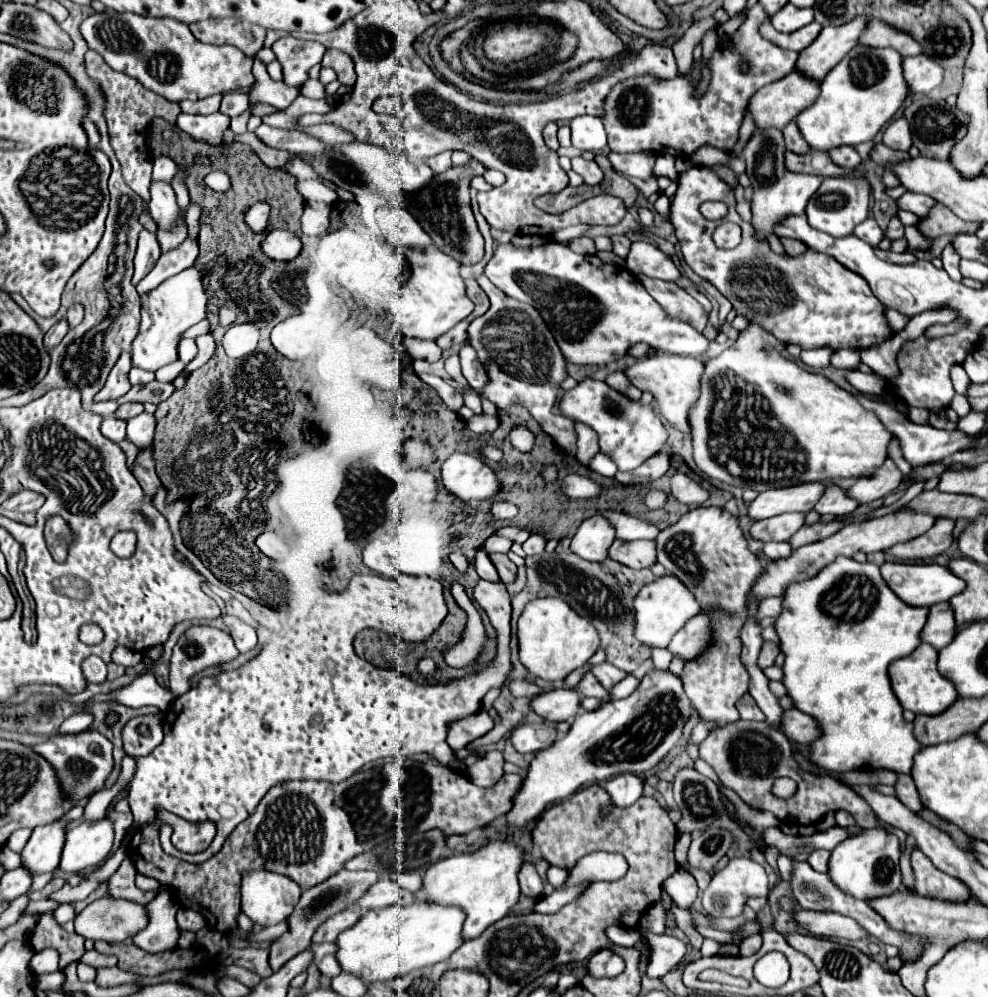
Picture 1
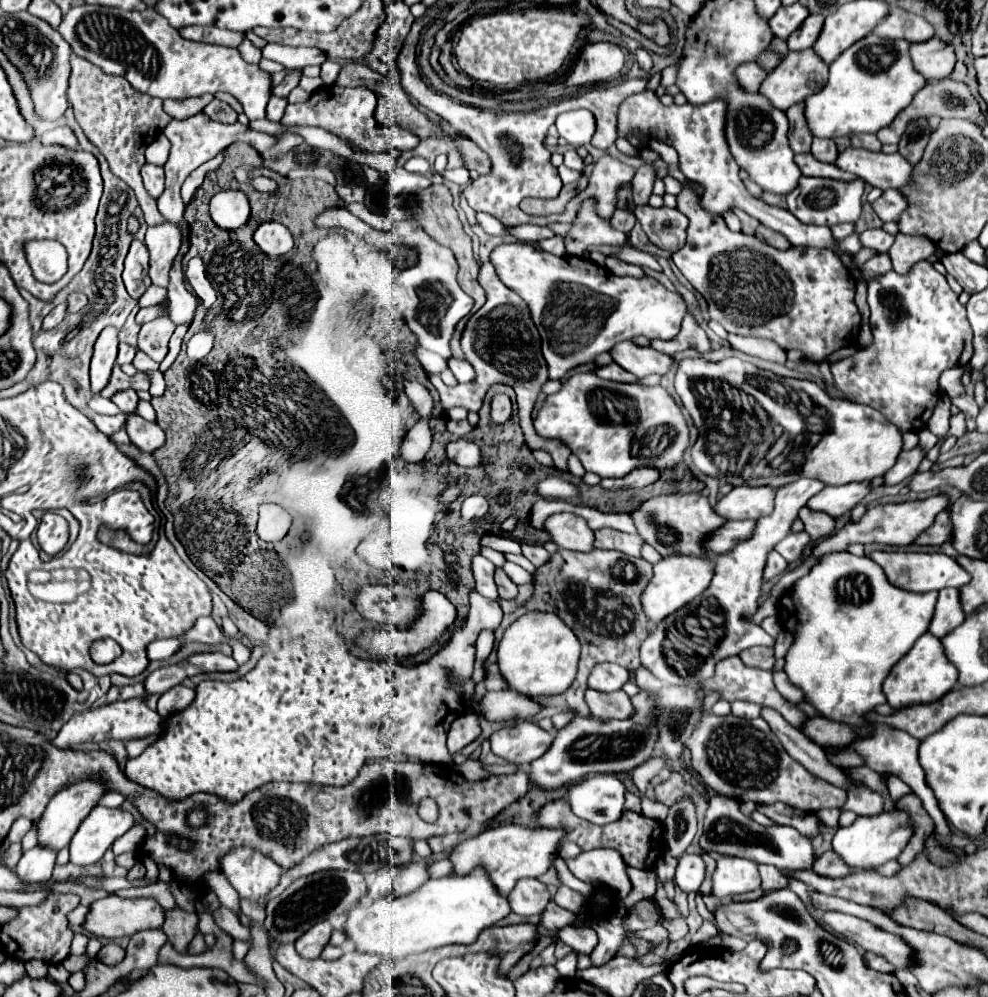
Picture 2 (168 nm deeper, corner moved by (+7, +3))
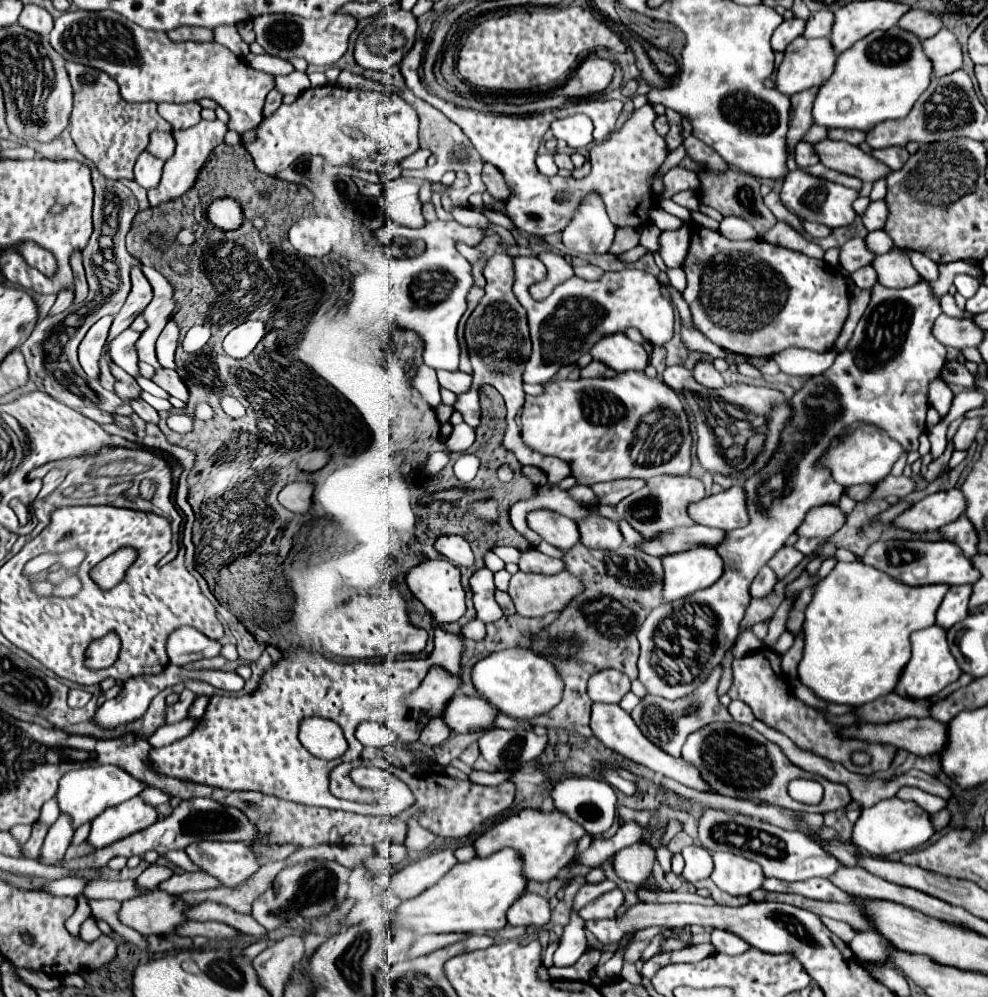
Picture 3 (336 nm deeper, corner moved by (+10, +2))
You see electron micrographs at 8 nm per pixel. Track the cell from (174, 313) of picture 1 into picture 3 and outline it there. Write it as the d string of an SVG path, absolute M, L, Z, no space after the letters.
M127 329L127 331L123 331L123 335L119 335L119 339L115 339L109 345L111 359L133 377L141 377L139 359L137 359L137 351L135 351L137 339L139 339L139 333L133 329Z

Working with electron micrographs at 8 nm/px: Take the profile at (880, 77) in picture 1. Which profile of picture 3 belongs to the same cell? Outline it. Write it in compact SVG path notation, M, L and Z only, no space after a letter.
M891 27L887 31L873 31L869 33L863 41L857 41L851 49L841 53L837 57L837 65L833 75L827 79L827 83L821 85L819 95L815 99L813 107L813 119L817 125L823 125L827 129L831 127L841 127L841 129L859 129L859 131L869 131L881 121L887 119L901 119L907 117L919 95L929 87L931 73L933 73L933 63L923 51L923 41L913 35L907 29L901 27Z

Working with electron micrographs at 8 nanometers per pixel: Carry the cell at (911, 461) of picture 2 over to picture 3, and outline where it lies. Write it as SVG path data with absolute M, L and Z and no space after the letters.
M851 485L851 487L845 489L845 495L859 503L859 501L863 501L863 499L871 493L871 487L873 487L873 485Z

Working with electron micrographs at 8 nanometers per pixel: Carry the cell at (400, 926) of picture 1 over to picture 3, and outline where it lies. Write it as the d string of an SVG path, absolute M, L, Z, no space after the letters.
M505 847L489 857L475 857L467 863L457 863L439 883L415 899L403 901L395 911L401 927L417 935L425 933L487 933L507 925L507 909L525 893L527 877L523 875L523 857L517 849Z

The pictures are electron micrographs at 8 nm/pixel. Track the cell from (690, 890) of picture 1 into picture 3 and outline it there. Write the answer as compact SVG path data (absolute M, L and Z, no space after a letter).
M689 845L683 851L685 857L685 871L683 871L683 879L689 883L707 879L713 871L713 859L709 855L707 849L699 847L699 845Z

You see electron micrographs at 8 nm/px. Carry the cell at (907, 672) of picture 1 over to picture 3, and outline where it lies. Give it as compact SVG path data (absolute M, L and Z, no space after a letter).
M933 625L929 629L917 631L911 635L911 645L913 645L913 657L907 663L907 667L903 669L903 675L895 687L897 695L903 697L911 697L911 699L929 699L933 695L937 695L941 689L945 689L949 683L957 681L961 677L961 669L955 661L955 657L949 651L947 645L947 635L945 629L939 625Z

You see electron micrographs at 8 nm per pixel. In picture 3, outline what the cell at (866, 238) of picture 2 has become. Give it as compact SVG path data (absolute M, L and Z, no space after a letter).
M855 237L855 239L849 239L849 241L841 247L841 251L839 251L839 265L841 265L845 271L853 273L853 271L869 265L873 257L875 257L875 255L873 255L871 251L867 251L867 247L865 247L865 239Z

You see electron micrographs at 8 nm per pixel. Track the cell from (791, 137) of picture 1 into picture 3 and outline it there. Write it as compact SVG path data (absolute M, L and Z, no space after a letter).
M811 87L811 89L805 89L797 95L791 95L791 115L789 115L789 135L787 135L787 141L791 147L791 155L787 159L789 171L795 169L793 147L795 147L795 143L799 143L799 139L805 135L805 131L813 123L811 109L813 109L813 101L815 101L817 91L819 91L819 87Z

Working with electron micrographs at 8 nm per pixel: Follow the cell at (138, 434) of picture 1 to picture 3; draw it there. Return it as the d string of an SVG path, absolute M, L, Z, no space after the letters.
M141 391L141 399L145 399L149 405L153 405L157 411L171 411L173 405L167 401L167 399L159 399L159 397L153 397L149 395L147 391Z

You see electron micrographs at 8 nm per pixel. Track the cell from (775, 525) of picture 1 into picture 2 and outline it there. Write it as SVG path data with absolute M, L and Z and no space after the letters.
M740 520L740 522L726 522L722 528L718 528L706 542L706 550L712 554L724 554L730 552L738 542L750 538L754 534L754 520Z

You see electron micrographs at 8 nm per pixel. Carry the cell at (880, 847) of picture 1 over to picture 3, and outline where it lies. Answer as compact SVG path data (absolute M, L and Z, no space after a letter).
M891 797L891 799L883 799L873 807L863 809L859 821L853 827L853 837L851 841L865 853L875 855L875 857L887 857L891 853L899 853L899 851L911 851L921 847L923 843L927 843L931 839L931 835L935 833L933 823L931 823L931 815L921 809L917 803L913 801L903 801L899 797Z

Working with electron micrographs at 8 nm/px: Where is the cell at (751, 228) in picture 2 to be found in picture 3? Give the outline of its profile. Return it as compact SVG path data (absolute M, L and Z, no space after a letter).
M673 167L665 173L665 191L661 193L661 197L671 197L679 191L699 191L699 181L695 171L683 169L683 167Z

